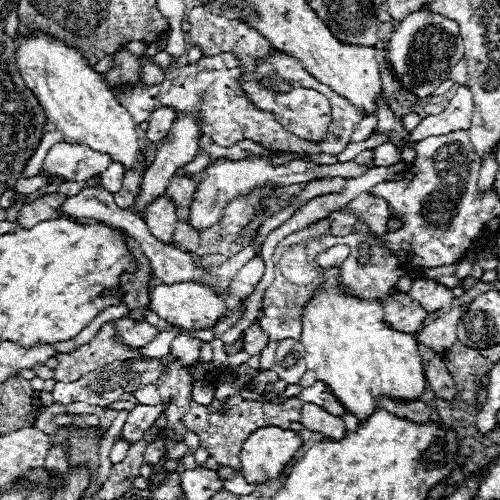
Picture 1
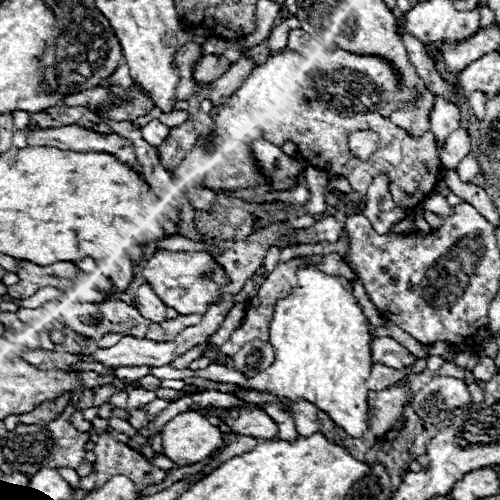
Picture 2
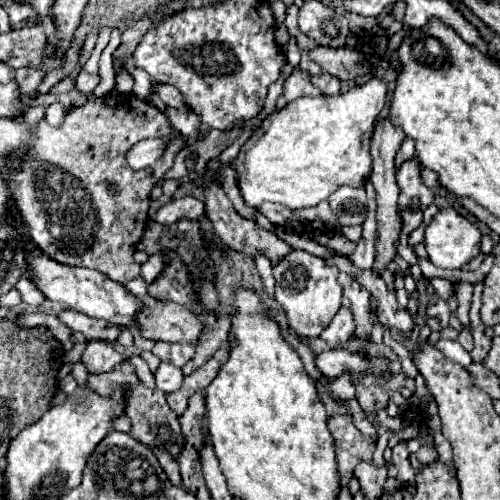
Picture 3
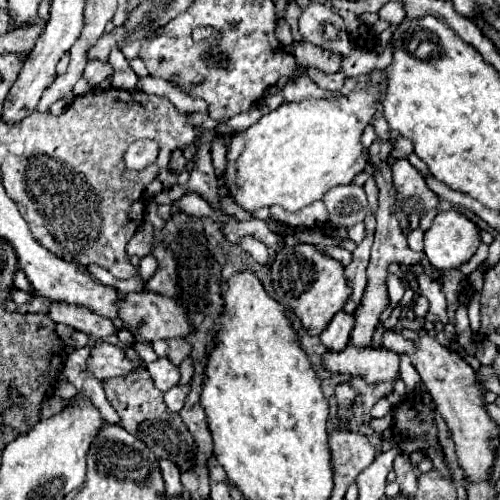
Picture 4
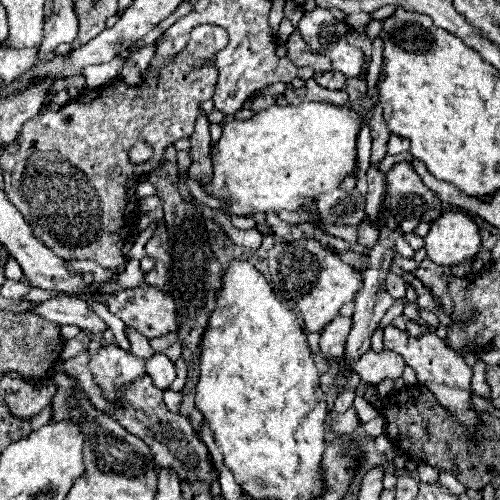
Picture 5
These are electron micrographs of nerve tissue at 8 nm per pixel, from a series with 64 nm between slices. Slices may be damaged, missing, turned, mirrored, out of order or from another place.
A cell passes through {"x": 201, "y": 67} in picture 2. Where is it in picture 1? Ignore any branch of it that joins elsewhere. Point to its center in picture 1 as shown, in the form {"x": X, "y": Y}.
{"x": 151, "y": 75}

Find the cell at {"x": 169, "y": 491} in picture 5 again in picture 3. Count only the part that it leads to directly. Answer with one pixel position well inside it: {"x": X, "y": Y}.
{"x": 170, "y": 467}

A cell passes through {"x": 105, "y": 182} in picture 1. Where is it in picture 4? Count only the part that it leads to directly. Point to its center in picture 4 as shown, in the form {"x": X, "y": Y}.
{"x": 165, "y": 375}

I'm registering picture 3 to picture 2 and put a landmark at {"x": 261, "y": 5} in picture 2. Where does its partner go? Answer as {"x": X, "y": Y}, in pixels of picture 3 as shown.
{"x": 14, "y": 329}

